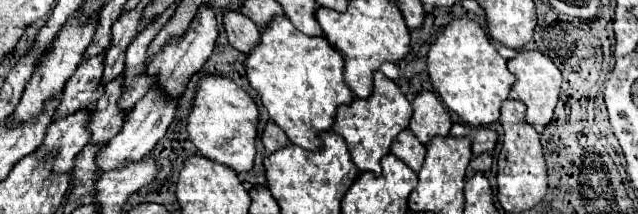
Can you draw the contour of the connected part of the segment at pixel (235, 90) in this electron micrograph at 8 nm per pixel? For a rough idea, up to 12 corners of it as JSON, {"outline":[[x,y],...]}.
{"outline":[[230,78],[196,84],[186,130],[204,158],[248,172],[258,108]]}

